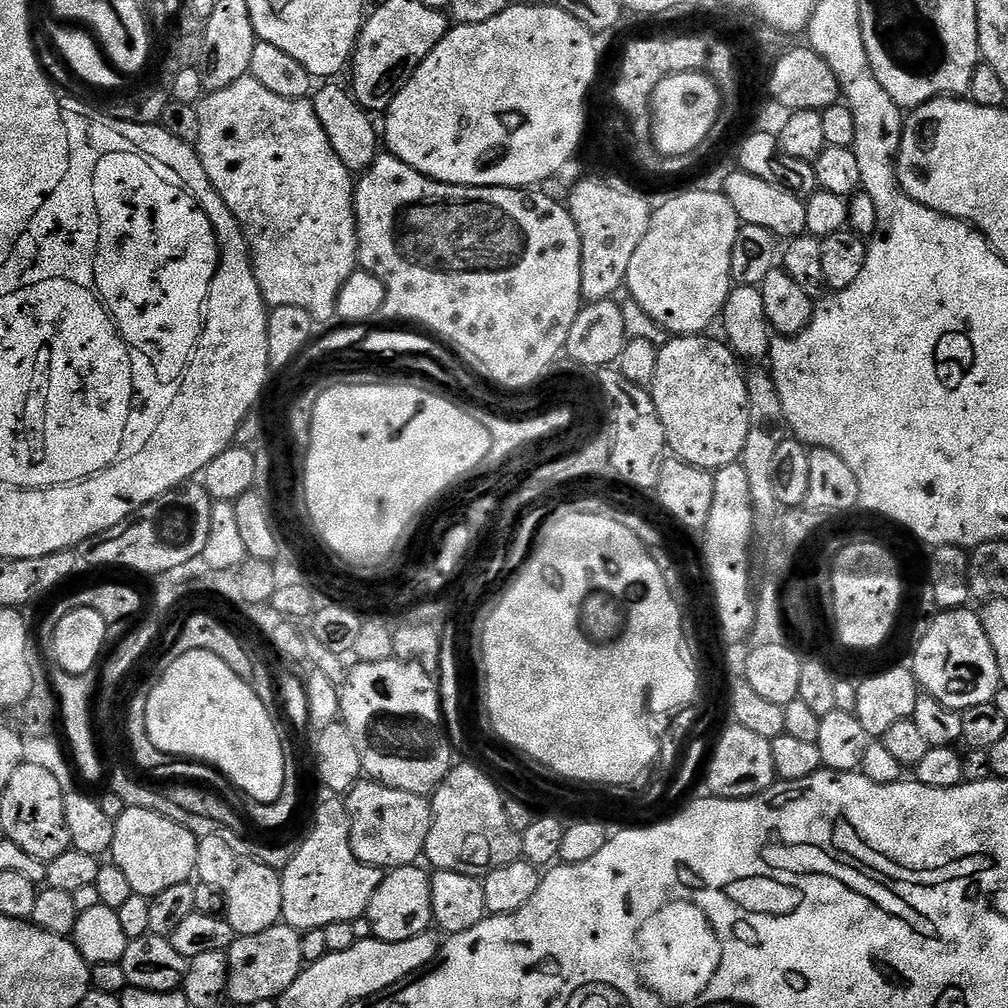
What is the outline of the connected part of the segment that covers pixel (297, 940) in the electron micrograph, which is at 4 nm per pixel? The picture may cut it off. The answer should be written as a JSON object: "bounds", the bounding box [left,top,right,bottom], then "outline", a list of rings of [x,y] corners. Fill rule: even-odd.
{"bounds":[227,922,306,1006],"outline":[[[283,922],[270,926],[270,930],[262,930],[262,934],[237,936],[227,950],[230,962],[227,999],[244,1006],[279,1000],[283,992],[290,990],[290,982],[294,982],[294,978],[298,978],[306,966],[302,954],[303,941],[304,937],[297,929]]]}

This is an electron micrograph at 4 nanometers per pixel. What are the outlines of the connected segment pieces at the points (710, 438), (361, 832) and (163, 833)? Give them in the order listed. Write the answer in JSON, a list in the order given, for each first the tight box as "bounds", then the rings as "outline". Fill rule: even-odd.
[{"bounds":[650,334,750,474],"outline":[[[708,334],[672,336],[668,344],[658,351],[658,366],[654,369],[650,391],[654,406],[658,410],[658,418],[662,418],[662,426],[666,430],[669,453],[675,459],[714,474],[719,468],[739,461],[742,446],[746,446],[750,422],[745,369],[736,353],[723,339],[711,340],[710,337]]]},{"bounds":[346,779,432,870],"outline":[[[361,779],[346,793],[350,820],[350,846],[358,862],[381,870],[417,863],[424,855],[426,834],[430,832],[432,805],[428,796],[394,790],[375,780]]]},{"bounds":[110,807,197,898],"outline":[[[125,807],[122,818],[116,820],[110,860],[122,870],[122,874],[126,874],[137,896],[151,898],[162,894],[162,890],[170,890],[170,886],[189,883],[196,870],[197,858],[196,836],[170,818],[148,809]]]}]

